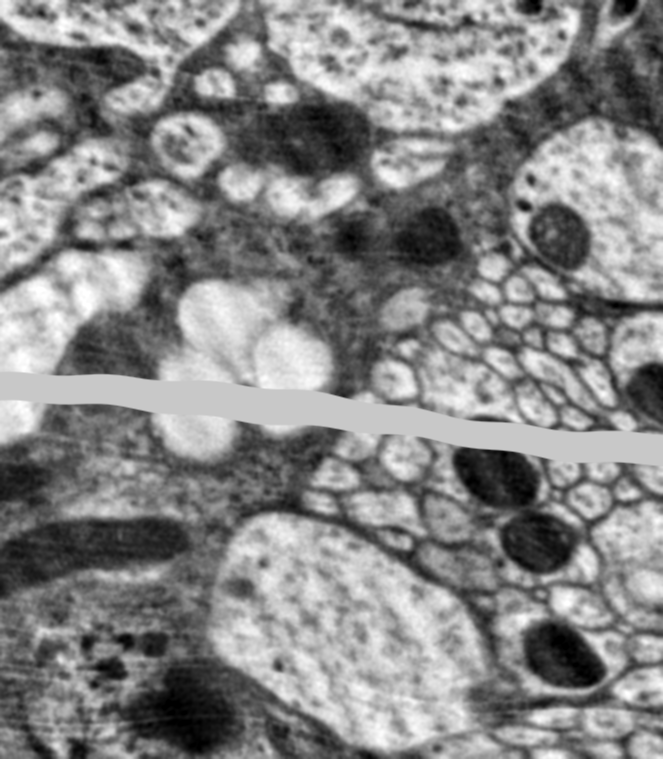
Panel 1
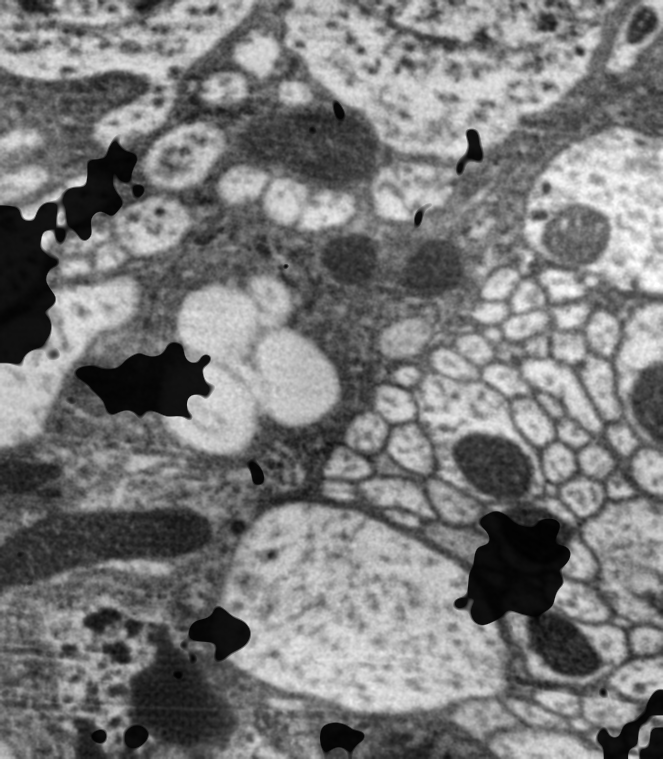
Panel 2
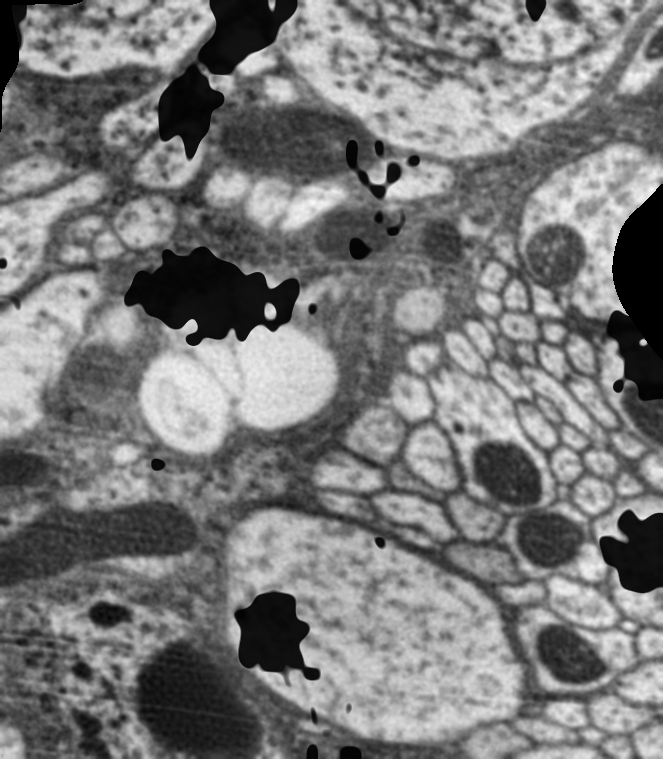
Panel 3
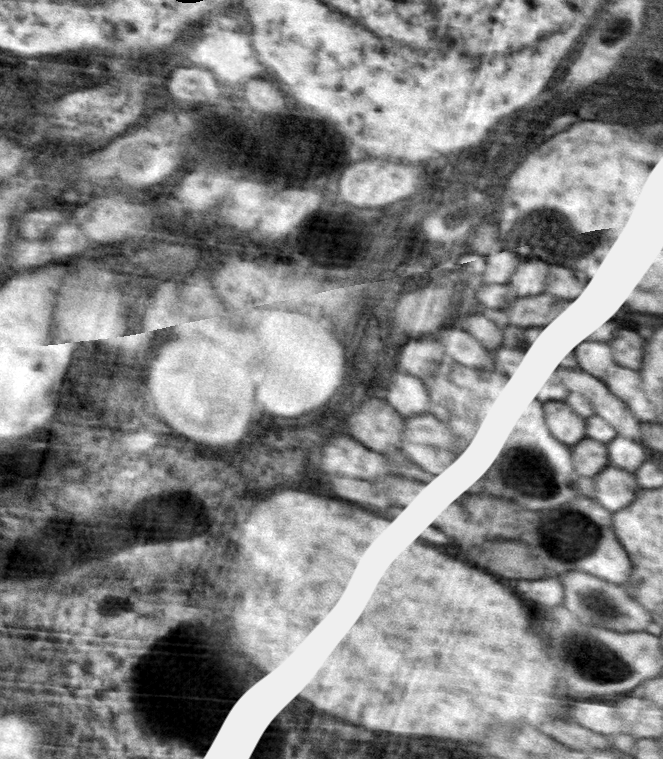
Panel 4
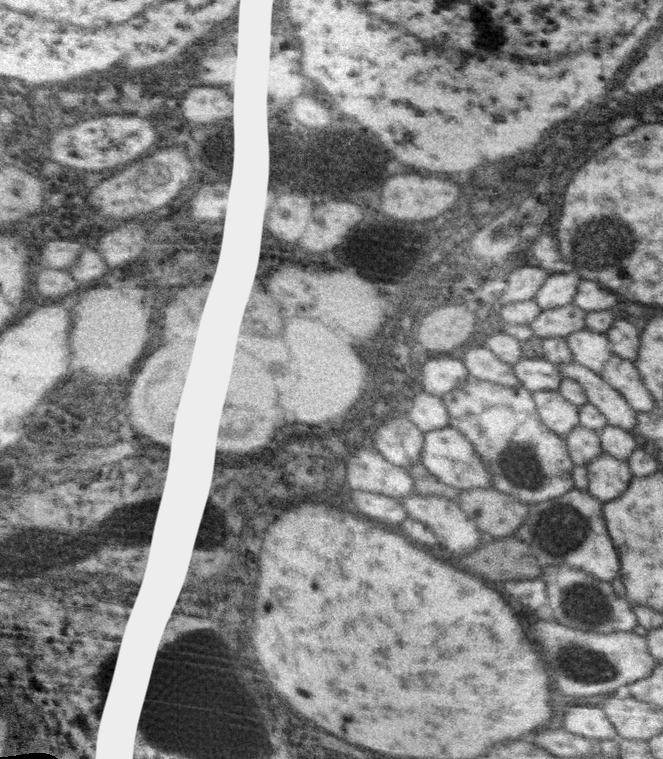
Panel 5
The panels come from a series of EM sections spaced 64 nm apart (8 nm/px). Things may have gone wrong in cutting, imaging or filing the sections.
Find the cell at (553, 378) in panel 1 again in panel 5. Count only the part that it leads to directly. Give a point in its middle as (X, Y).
(610, 404)

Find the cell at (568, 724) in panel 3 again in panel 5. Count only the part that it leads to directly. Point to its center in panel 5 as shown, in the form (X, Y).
(592, 723)

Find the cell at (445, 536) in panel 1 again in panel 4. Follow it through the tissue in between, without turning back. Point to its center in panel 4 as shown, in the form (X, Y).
(503, 519)

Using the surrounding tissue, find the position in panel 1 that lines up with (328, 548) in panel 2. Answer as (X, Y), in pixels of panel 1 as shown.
(320, 565)

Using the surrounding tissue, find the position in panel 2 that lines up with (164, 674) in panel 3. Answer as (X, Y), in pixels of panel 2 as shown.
(155, 674)

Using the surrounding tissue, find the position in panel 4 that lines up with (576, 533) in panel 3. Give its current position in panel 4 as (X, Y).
(594, 527)

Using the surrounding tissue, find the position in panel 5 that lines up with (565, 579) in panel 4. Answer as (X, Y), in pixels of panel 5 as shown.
(551, 577)

